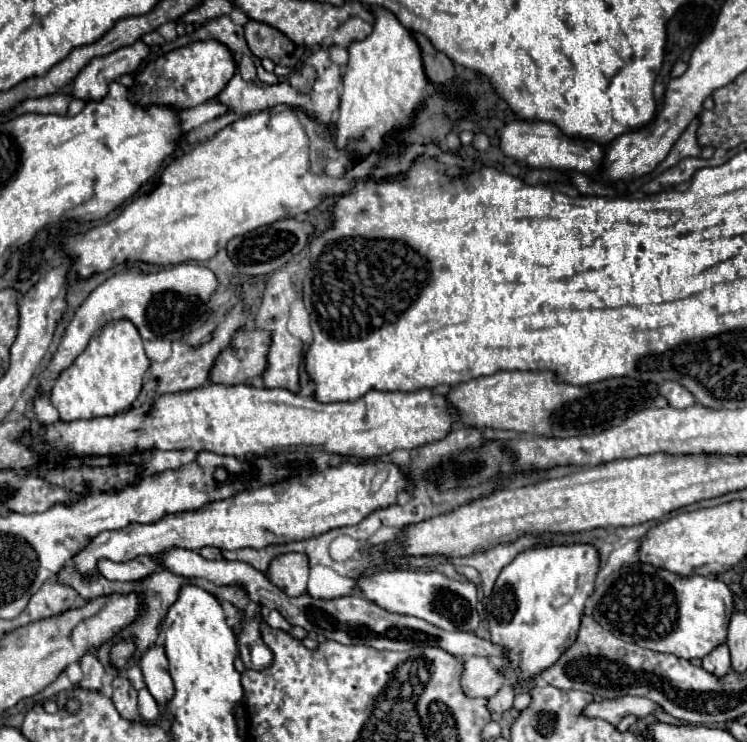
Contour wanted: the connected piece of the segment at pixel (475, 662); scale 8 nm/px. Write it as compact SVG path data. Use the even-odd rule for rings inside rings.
M469 657L463 659L465 671L463 671L463 691L469 697L493 697L503 681L505 681L505 669L493 665L487 657Z

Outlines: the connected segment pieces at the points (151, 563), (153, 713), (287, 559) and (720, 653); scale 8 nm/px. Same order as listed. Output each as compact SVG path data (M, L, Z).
M143 555L143 557L135 557L131 561L121 561L121 563L103 559L95 567L95 571L109 581L139 581L143 577L149 577L151 573L161 571L161 565L153 557Z
M147 689L139 691L139 713L143 715L141 719L147 723L153 723L159 719L159 705Z
M305 553L277 555L267 569L269 579L287 595L303 595L309 579L309 557Z
M727 643L717 645L707 657L703 657L703 669L713 673L713 675L725 675L731 669L731 659L729 659Z

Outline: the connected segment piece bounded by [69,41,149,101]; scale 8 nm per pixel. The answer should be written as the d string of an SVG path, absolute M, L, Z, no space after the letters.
M137 41L109 53L107 57L97 57L73 79L69 95L83 101L101 101L107 95L109 83L117 81L125 73L135 73L147 53L149 47L143 41Z

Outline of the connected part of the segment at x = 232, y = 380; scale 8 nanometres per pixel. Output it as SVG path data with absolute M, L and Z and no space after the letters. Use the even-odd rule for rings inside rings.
M249 329L237 333L233 345L223 349L211 367L211 383L251 385L267 369L267 349L271 335L267 329Z

